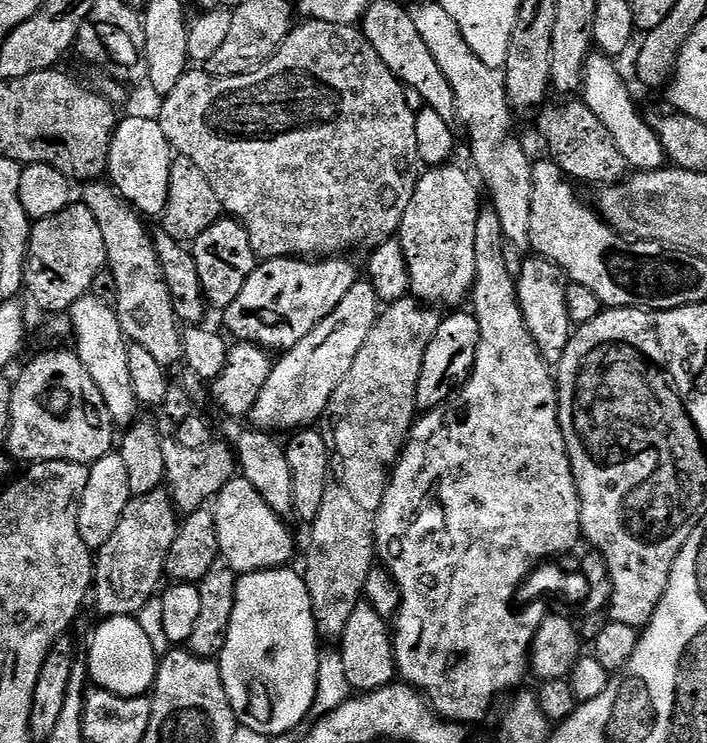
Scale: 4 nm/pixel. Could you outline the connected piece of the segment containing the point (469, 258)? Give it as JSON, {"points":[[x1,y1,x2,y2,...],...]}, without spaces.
{"points":[[454,165,432,166,421,175,398,233,410,270,411,295,429,306,463,305,476,281,474,226,482,207,481,189]]}

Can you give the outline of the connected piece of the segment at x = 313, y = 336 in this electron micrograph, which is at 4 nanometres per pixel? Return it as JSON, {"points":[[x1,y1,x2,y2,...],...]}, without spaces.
{"points":[[358,282,334,306,334,314,322,318,298,346,283,353,273,363,270,378,266,378,266,386,260,388,258,398,250,413,250,420,261,430,273,433,291,434,297,430,307,429,323,417,326,406,338,390,342,378,350,374,350,366,354,366,354,358,358,358,358,350,362,350,362,342,366,342,366,334,374,330,374,322,378,315,378,301,372,285]]}

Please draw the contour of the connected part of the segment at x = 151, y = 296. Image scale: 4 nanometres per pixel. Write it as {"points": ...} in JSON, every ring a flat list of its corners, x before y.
{"points":[[88,182,83,185,82,202,94,214,98,230,102,230,102,242,106,242,108,255,107,271,117,288,118,322,125,337,131,343,150,350,154,358,165,366,180,364,184,355,182,328,172,305,172,295,164,280,164,266,161,264,153,233,148,233,145,221,132,205,120,197,119,192,108,182]]}

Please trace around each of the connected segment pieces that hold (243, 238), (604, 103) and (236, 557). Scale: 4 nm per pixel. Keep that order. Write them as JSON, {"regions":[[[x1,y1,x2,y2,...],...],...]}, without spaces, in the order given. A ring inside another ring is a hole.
{"regions":[[[221,218,210,226,210,230,202,230,196,240,191,241,190,251,194,258,194,266,198,270,198,282,202,282,204,299,217,310,229,308,242,294,242,286,246,286,246,278,254,274,258,257,254,254,254,246,250,246,250,234,234,219]],[[603,54,589,55,584,63,584,83,582,85,582,99,584,105,594,114,598,114,598,122,610,130,610,138,614,138,614,146,622,158,626,158,629,169,636,172,656,172,665,167,666,157,664,147,658,134,649,126,647,119,636,109,636,100,628,89,622,73,616,69,617,61,613,57]],[[233,478,222,486,222,490,214,497,214,522,216,523,216,541,220,547,219,559,231,566,237,574,245,572,261,572,267,568,283,568,289,563,288,560,296,552,296,544,292,541,290,533,284,529,285,521,250,486,250,482,243,478]]]}

